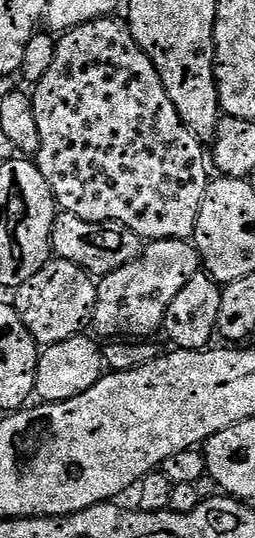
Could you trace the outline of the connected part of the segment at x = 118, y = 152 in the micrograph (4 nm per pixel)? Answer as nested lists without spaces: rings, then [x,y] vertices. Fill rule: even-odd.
[[[124,17],[96,18],[94,22],[88,22],[82,26],[76,26],[73,30],[64,31],[57,38],[55,60],[51,60],[51,68],[47,68],[47,76],[43,76],[43,80],[36,83],[31,95],[35,121],[39,128],[39,140],[41,141],[41,147],[37,150],[35,161],[37,167],[43,172],[53,197],[57,200],[58,207],[64,213],[74,214],[83,220],[91,220],[92,222],[118,222],[134,230],[142,240],[192,239],[193,230],[199,220],[199,208],[203,204],[203,196],[211,181],[211,173],[209,174],[211,166],[207,161],[207,150],[202,142],[185,127],[175,104],[171,104],[171,96],[167,92],[159,72],[153,66],[152,60],[145,55],[139,48],[137,41],[133,39],[129,23]]]

